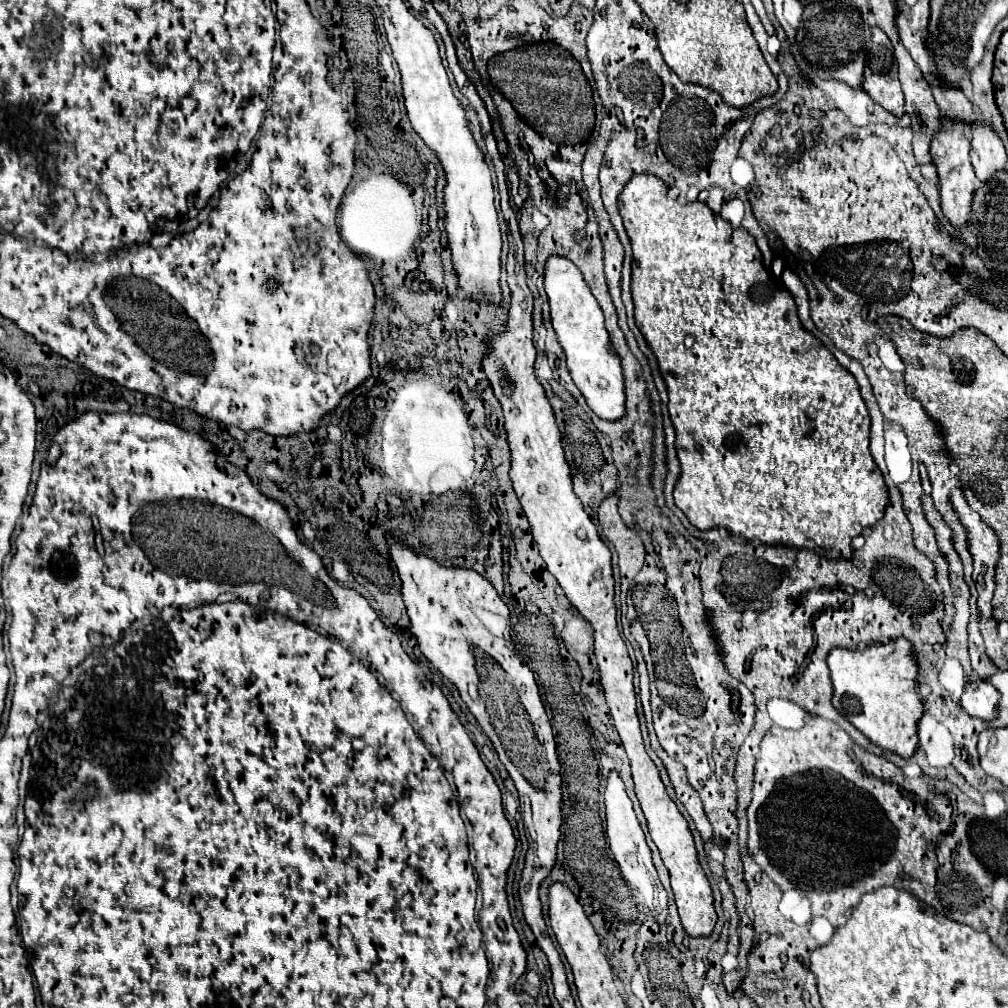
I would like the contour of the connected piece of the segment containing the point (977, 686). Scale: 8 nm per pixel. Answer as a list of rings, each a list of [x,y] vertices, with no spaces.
[[[977,679],[977,681],[967,683],[965,693],[961,697],[961,707],[973,717],[991,721],[997,717],[999,697],[1001,693],[989,681]]]

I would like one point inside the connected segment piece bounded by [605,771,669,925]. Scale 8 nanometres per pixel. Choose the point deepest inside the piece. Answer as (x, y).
(625, 835)

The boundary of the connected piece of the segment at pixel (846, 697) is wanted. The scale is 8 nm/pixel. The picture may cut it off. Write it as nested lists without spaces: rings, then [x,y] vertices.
[[[899,637],[869,645],[863,651],[837,647],[829,653],[827,663],[835,687],[835,709],[873,743],[909,759],[917,749],[917,723],[925,713],[917,695],[917,655],[913,655],[913,643]]]

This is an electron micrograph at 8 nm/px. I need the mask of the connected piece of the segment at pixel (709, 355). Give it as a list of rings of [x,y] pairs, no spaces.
[[[655,175],[631,177],[619,195],[619,213],[633,247],[631,293],[635,303],[635,323],[653,349],[669,389],[669,415],[677,431],[675,445],[681,461],[681,477],[673,491],[675,505],[687,515],[689,523],[701,531],[725,527],[739,541],[805,547],[825,555],[827,559],[851,559],[853,537],[861,535],[865,527],[871,527],[883,519],[885,507],[889,503],[887,485],[869,453],[869,413],[853,375],[839,365],[833,353],[823,347],[823,343],[813,333],[803,329],[791,293],[763,267],[761,251],[755,245],[755,239],[743,227],[731,227],[729,221],[725,221],[719,213],[711,211],[701,201],[681,205],[679,201],[669,199],[667,185]]]

